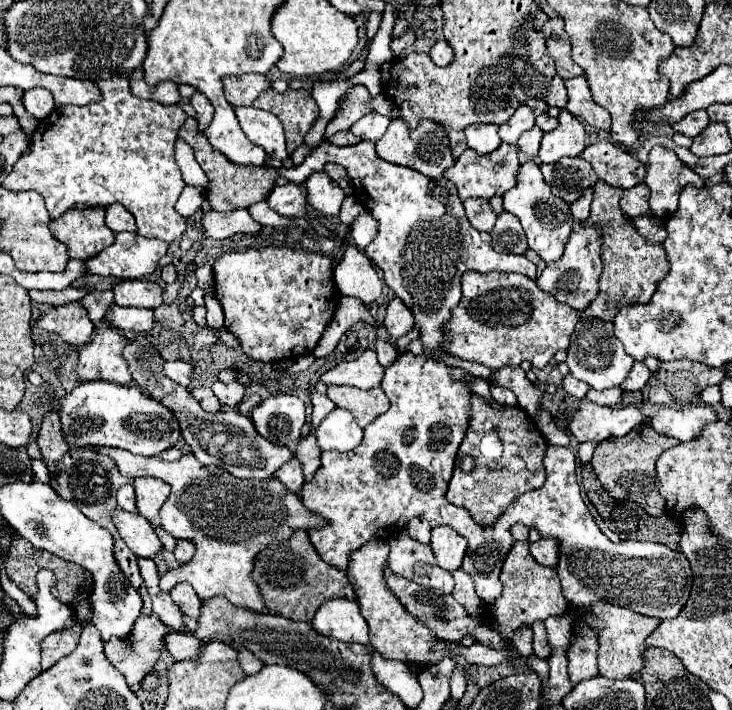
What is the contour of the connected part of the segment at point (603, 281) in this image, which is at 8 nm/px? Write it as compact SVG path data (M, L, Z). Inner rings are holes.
M602 180L596 182L594 200L592 200L592 214L584 224L600 224L602 226L602 234L604 234L602 264L604 264L604 270L600 276L600 294L584 310L584 316L612 320L620 312L620 308L624 308L628 304L646 304L650 300L650 294L654 294L658 280L668 272L668 262L666 262L666 254L664 254L662 246L646 242L628 224L628 218L622 214L620 206L618 206L620 198L622 198L622 188L604 184ZM650 268L652 268L652 280L650 280Z

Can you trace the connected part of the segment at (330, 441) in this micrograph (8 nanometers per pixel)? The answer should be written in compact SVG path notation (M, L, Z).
M336 408L322 420L316 430L316 438L322 450L348 452L362 442L362 428L348 410Z

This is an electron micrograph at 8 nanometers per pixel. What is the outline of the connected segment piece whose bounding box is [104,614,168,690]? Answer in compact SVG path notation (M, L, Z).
M140 614L138 620L136 620L136 624L134 624L134 628L132 628L132 632L130 632L130 636L126 636L126 640L112 638L112 640L104 642L104 654L106 654L108 662L110 662L120 674L124 674L124 678L126 678L126 682L128 682L128 686L130 686L132 690L134 690L134 688L142 682L142 678L154 668L154 664L156 664L156 660L158 660L158 656L160 656L160 650L162 650L162 646L164 646L164 636L166 636L166 632L168 632L166 624L162 624L156 616L144 616L144 614Z

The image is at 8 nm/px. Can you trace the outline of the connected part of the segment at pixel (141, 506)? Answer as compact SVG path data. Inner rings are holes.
M136 478L134 480L136 490L136 508L138 514L144 516L148 522L158 522L158 510L166 502L170 494L170 486L158 478Z

